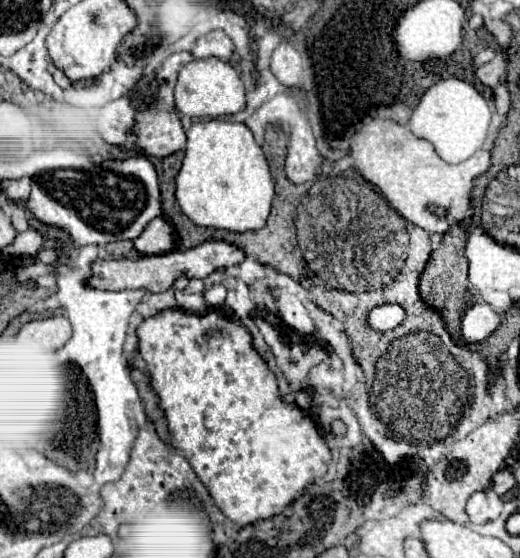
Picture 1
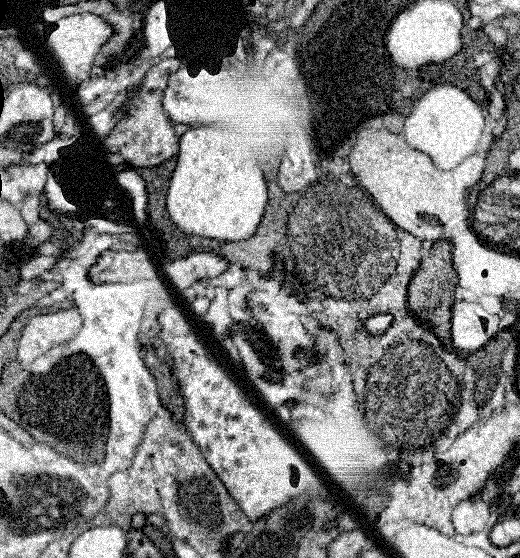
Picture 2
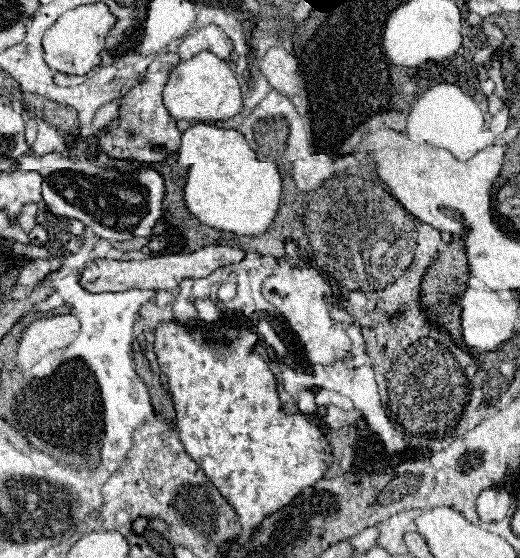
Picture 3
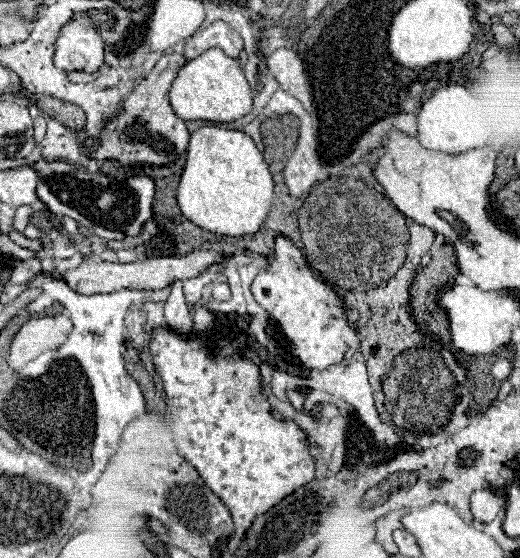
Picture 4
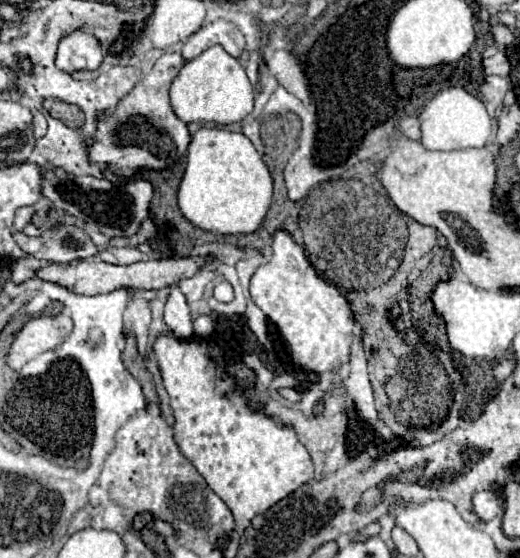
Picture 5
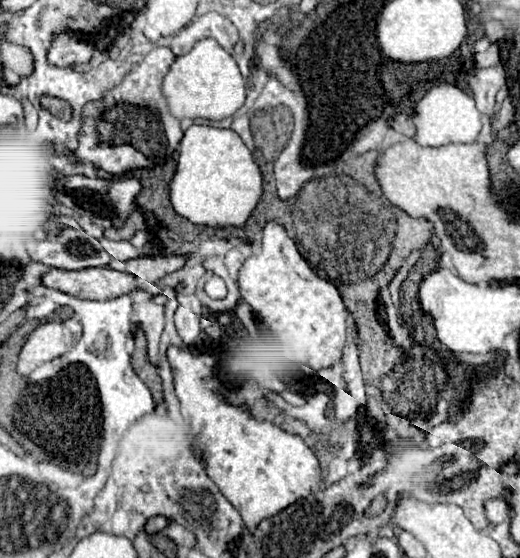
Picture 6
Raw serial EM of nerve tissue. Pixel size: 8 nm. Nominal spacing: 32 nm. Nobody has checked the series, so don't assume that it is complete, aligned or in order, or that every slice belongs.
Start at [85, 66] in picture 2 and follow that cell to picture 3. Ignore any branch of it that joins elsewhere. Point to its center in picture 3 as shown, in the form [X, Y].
[72, 46]

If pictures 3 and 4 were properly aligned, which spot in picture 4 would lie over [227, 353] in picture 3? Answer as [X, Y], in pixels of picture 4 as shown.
[219, 354]

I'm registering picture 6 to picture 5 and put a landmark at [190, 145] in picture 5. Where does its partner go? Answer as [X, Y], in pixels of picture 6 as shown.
[181, 139]

